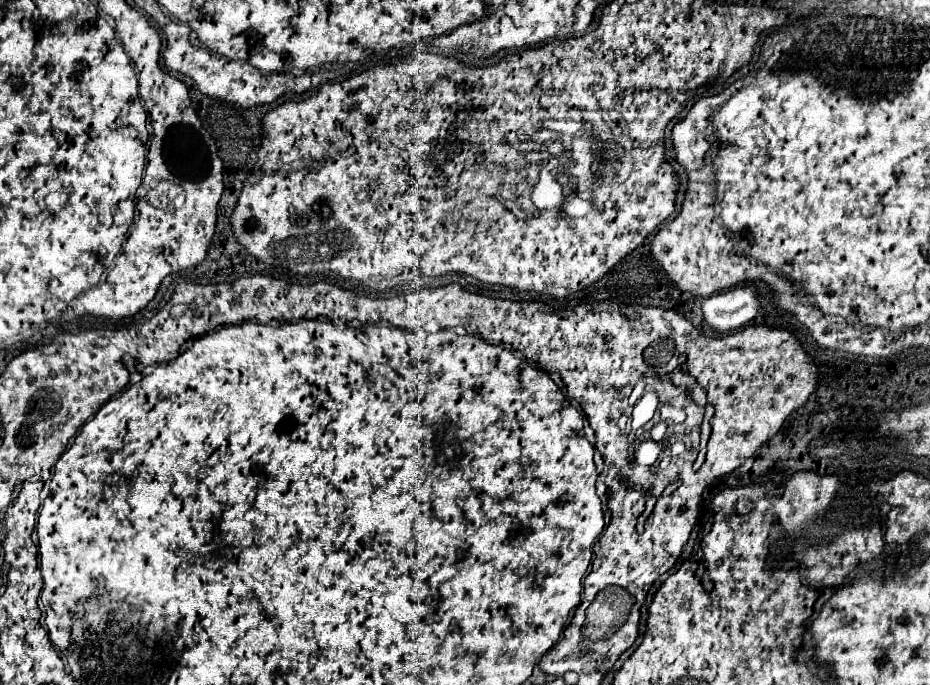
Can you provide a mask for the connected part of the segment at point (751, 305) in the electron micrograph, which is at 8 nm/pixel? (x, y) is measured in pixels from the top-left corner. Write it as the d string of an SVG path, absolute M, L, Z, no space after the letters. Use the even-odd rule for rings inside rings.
M738 287L702 301L704 321L716 333L730 333L752 321L758 313L754 287Z

